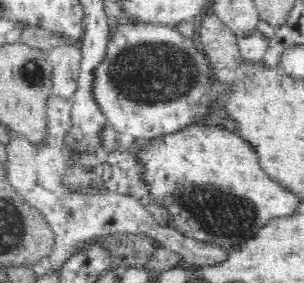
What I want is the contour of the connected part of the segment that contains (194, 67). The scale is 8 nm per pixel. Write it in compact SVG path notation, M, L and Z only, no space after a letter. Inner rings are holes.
M130 16L132 22L119 24L108 43L106 58L96 71L94 97L106 120L118 132L130 133L140 141L156 140L158 137L176 134L184 128L211 122L212 110L228 98L230 85L218 79L209 56L206 55L192 37L186 38L174 28L141 21Z

